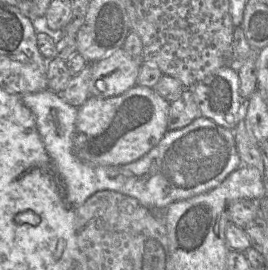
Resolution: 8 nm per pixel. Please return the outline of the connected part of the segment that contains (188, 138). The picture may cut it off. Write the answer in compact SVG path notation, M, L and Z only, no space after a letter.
M49 89L19 96L35 118L39 136L71 207L81 205L98 191L113 190L134 197L148 207L167 208L175 201L216 188L242 165L234 130L204 116L184 128L168 130L155 147L134 162L114 166L88 164L81 161L73 149L78 108Z

